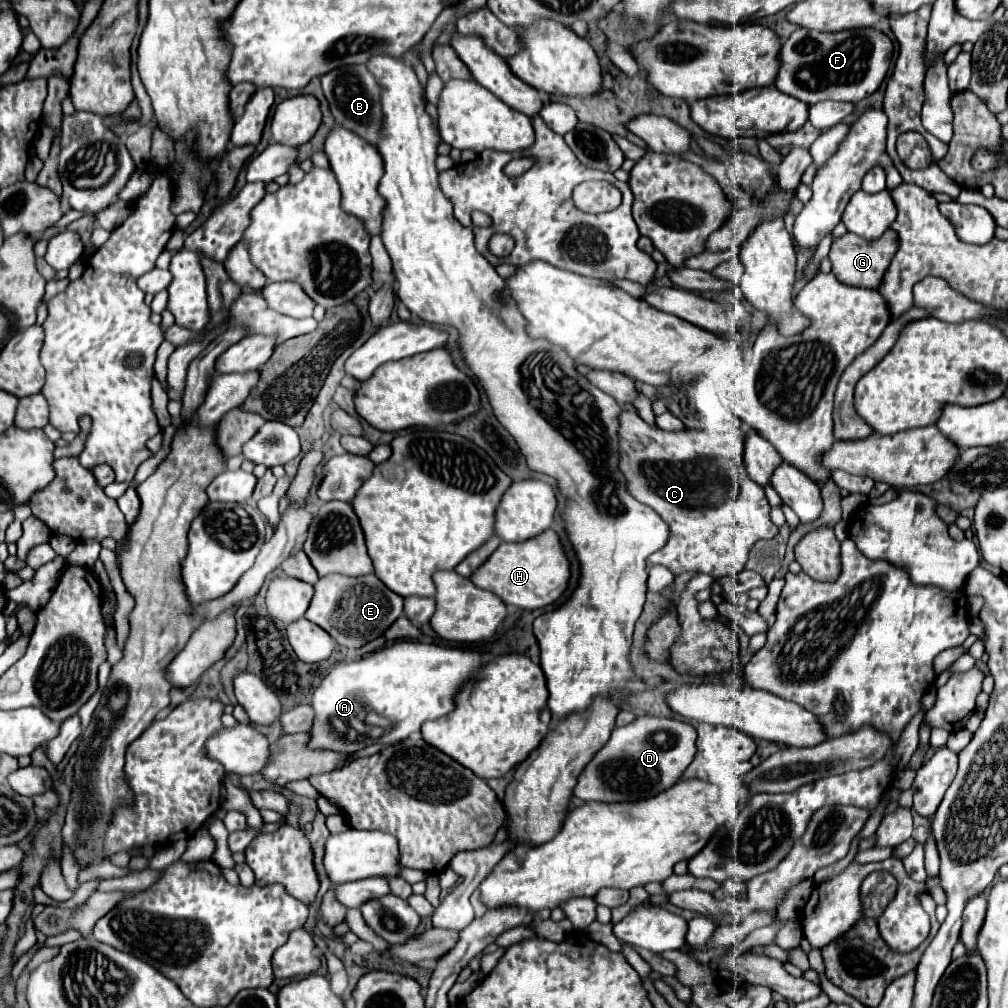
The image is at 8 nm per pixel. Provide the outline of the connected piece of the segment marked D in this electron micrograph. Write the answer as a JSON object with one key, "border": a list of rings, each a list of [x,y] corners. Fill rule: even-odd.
{"border":[[[639,716],[623,728],[615,728],[611,740],[585,766],[575,786],[575,796],[589,802],[635,802],[653,798],[671,788],[695,758],[697,732],[691,724],[673,718]]]}

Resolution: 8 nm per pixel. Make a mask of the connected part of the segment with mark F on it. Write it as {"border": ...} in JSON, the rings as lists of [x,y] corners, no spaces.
{"border":[[[809,28],[795,30],[779,52],[779,72],[775,88],[793,96],[807,106],[823,100],[859,102],[873,94],[887,76],[893,56],[893,44],[881,30],[843,30],[843,32],[817,32]]]}

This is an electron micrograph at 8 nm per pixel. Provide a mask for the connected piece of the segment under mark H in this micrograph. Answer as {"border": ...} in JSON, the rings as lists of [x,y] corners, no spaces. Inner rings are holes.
{"border":[[[543,530],[525,542],[501,542],[501,546],[473,576],[469,576],[469,580],[487,592],[493,592],[505,604],[523,610],[537,610],[553,604],[565,592],[569,582],[569,560],[561,548],[559,536],[553,530]]]}

